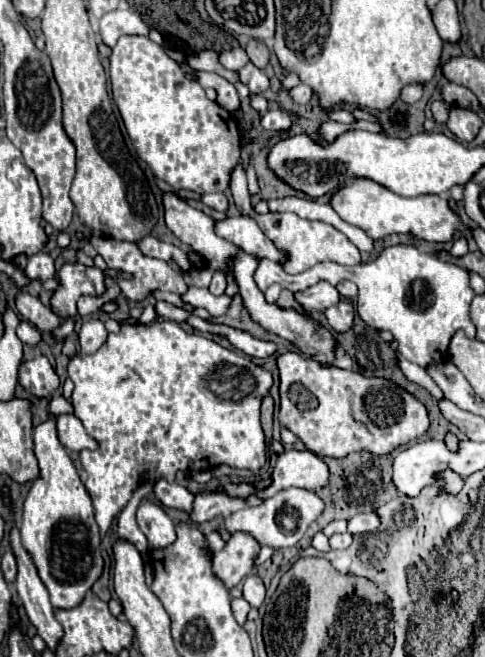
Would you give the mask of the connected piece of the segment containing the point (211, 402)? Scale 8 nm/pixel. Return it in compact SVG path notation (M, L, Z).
M173 320L123 324L121 332L109 334L107 342L95 354L75 354L67 372L75 384L75 416L83 422L85 432L99 442L97 450L85 450L79 458L87 472L85 488L93 500L101 536L107 534L111 520L127 506L141 484L141 468L149 468L143 466L143 462L153 462L155 478L161 476L167 482L173 482L177 470L195 472L227 464L259 472L267 461L259 406L273 384L271 374L249 358L223 348L201 334L187 334Z

